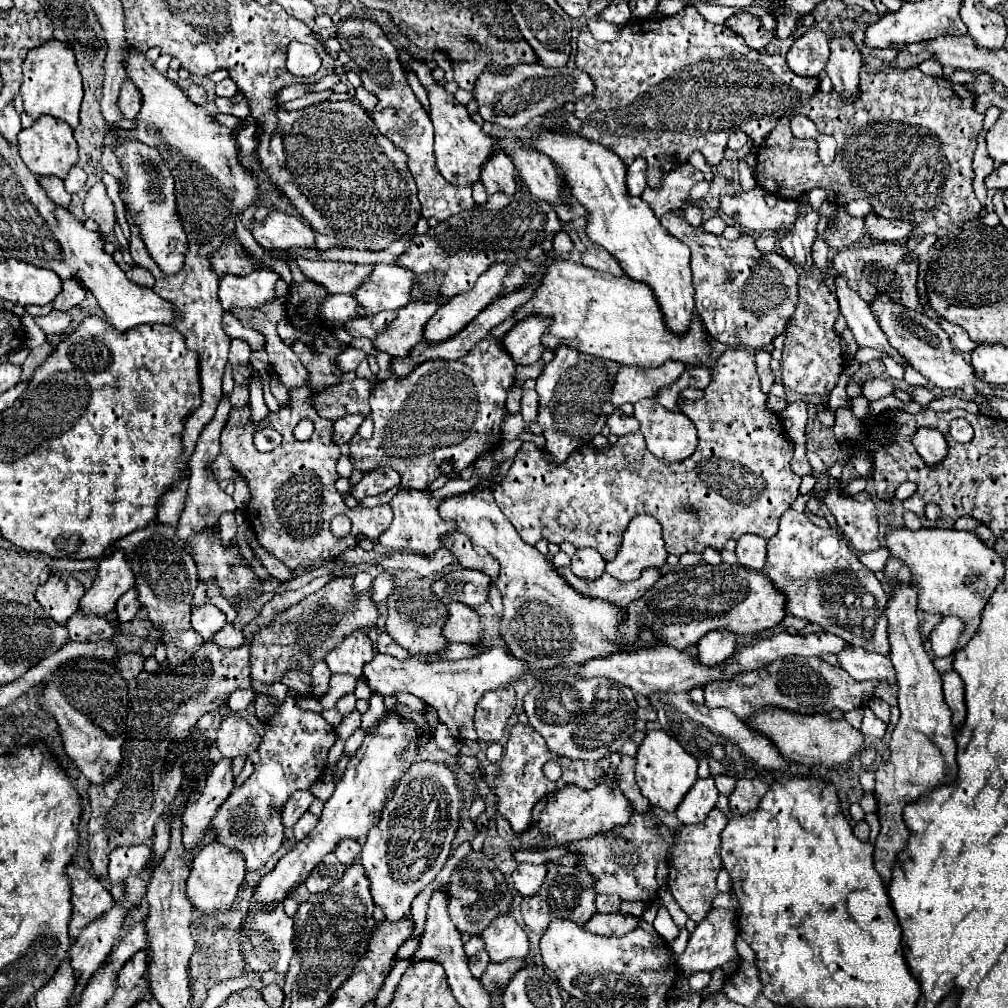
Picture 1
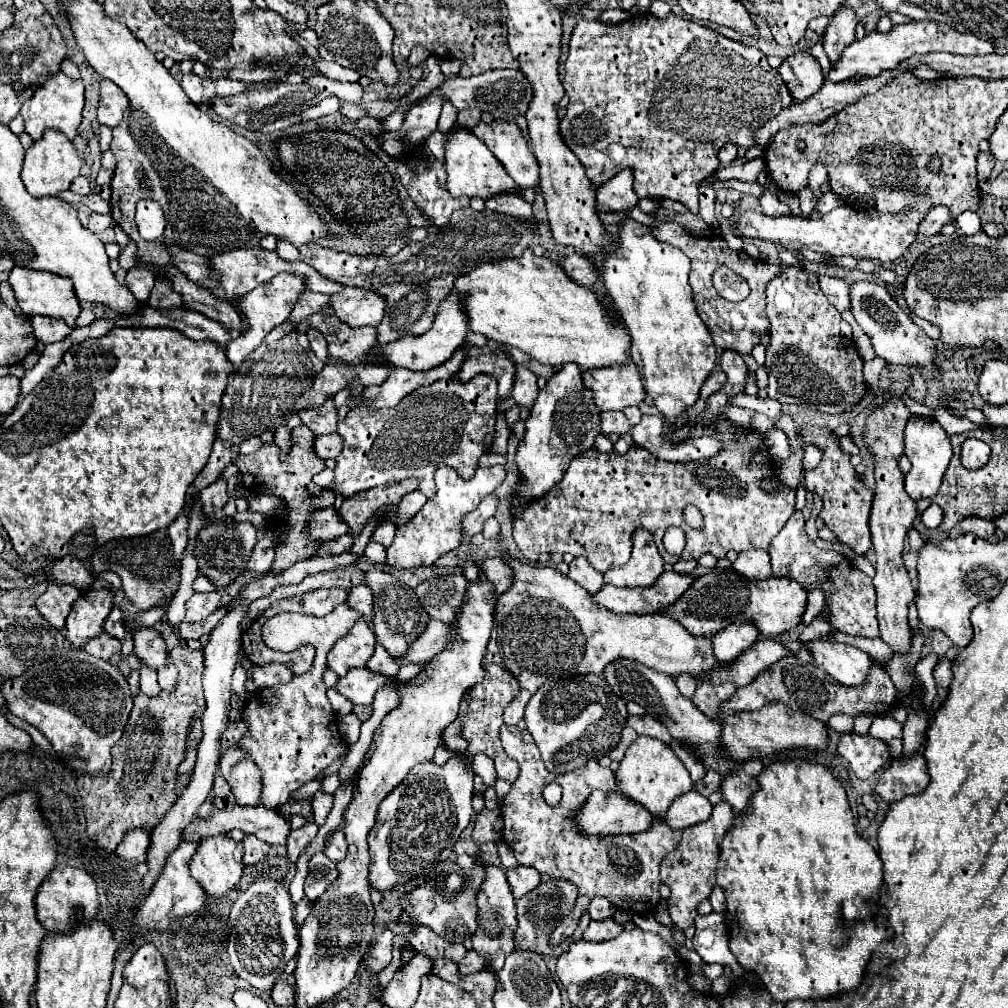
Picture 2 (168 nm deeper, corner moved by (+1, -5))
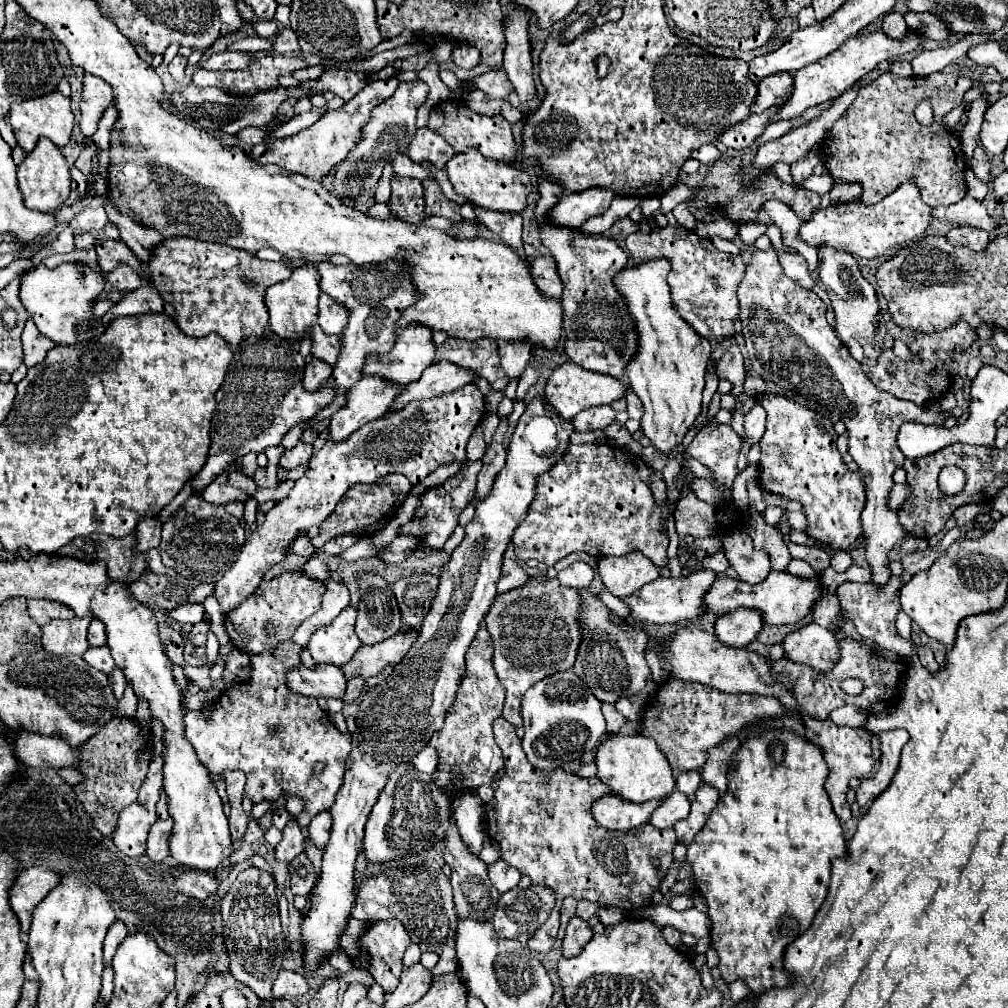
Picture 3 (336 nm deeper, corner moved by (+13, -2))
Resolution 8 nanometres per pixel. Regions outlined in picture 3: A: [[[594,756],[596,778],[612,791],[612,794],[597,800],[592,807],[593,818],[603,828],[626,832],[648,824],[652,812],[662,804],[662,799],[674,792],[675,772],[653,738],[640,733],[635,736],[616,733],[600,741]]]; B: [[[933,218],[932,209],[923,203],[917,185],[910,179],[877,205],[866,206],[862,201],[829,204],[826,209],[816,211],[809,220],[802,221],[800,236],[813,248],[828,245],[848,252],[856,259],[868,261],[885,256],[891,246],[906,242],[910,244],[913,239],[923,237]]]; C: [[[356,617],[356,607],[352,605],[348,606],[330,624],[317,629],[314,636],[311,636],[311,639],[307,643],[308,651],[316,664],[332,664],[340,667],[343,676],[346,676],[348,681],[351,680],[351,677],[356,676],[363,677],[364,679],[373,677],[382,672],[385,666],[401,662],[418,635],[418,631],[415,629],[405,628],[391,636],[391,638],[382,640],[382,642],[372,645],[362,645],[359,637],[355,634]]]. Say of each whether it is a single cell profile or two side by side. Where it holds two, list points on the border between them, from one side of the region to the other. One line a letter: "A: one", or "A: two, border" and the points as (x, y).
A: two, border (612, 794), (636, 802), (654, 798), (661, 799)
B: one
C: two, border (362, 645), (351, 656), (340, 667)

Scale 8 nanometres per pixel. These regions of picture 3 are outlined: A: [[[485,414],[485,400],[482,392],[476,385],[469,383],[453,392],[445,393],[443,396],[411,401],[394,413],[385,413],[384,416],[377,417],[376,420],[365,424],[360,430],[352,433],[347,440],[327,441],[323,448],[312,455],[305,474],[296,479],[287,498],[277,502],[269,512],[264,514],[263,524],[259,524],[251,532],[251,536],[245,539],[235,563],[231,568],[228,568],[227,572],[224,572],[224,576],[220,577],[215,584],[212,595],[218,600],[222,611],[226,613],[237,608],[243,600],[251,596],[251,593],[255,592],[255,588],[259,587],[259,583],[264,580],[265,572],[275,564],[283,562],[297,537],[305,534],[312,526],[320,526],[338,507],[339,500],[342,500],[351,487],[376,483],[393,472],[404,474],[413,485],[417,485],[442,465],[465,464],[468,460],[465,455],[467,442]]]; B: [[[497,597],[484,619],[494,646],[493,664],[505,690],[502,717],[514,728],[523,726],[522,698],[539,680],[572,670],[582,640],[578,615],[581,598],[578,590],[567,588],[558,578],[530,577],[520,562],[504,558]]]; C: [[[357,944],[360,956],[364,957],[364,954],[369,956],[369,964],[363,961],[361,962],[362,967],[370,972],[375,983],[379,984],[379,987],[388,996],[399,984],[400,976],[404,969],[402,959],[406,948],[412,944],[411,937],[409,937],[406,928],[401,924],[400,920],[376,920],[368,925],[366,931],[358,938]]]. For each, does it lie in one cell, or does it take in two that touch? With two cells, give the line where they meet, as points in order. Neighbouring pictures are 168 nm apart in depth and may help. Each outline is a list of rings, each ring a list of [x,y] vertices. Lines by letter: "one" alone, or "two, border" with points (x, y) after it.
A: one
B: two, border (529, 576), (522, 585), (498, 594)
C: one

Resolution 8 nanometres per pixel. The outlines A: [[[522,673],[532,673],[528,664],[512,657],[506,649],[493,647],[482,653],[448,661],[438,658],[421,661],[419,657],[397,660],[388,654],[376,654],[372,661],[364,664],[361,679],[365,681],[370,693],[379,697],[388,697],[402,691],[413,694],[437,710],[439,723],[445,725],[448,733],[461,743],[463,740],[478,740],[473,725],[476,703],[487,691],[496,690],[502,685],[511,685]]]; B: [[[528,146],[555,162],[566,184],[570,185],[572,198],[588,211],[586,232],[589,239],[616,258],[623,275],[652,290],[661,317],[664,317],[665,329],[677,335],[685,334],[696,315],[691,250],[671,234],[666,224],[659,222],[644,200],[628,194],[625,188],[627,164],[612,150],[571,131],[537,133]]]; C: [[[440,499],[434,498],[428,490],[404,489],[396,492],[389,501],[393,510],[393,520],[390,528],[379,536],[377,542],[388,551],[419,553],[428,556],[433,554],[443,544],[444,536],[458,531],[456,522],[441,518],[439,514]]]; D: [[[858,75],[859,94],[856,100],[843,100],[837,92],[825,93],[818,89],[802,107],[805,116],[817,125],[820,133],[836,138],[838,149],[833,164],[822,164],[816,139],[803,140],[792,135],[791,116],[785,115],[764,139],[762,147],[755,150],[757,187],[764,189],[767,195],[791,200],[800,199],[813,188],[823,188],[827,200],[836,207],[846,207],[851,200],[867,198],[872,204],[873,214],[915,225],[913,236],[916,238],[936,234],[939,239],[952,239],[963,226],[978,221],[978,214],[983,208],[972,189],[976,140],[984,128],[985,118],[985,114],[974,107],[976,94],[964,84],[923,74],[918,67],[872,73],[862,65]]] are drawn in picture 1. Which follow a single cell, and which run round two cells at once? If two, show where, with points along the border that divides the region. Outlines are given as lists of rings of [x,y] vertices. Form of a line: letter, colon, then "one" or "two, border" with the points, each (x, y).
A: one
B: one
C: one
D: one

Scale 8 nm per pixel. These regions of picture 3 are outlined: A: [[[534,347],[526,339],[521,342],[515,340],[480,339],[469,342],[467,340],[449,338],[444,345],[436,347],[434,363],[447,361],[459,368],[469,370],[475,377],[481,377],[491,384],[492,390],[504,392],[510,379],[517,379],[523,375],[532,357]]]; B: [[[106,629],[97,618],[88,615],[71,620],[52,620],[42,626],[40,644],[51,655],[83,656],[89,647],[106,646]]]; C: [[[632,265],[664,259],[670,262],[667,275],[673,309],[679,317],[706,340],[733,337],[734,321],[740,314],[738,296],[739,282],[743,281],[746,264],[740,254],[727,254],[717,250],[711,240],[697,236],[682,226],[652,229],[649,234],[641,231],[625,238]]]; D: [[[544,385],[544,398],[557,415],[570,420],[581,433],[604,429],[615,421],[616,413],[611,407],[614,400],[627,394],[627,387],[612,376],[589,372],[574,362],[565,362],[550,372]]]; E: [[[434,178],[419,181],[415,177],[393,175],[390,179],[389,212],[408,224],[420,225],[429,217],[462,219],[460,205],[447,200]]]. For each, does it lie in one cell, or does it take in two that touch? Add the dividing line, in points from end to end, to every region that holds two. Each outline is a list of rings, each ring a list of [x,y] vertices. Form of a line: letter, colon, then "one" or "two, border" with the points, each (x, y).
A: two, border (497, 341), (499, 365), (509, 379)
B: two, border (93, 618), (88, 623), (86, 634), (86, 640), (90, 646)
C: one
D: two, border (609, 405), (592, 405), (579, 411), (571, 420)
E: two, border (422, 181), (424, 210), (429, 216)

